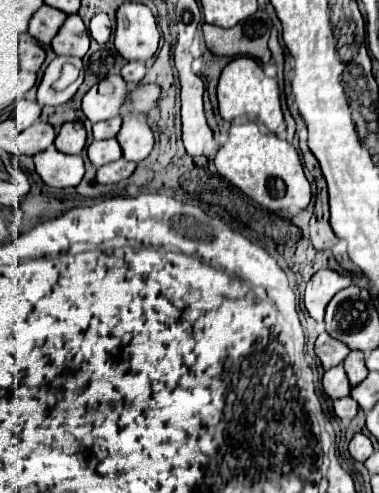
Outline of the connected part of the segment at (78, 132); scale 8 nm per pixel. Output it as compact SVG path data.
M65 122L55 138L55 146L63 154L81 154L85 146L85 126L81 122Z

